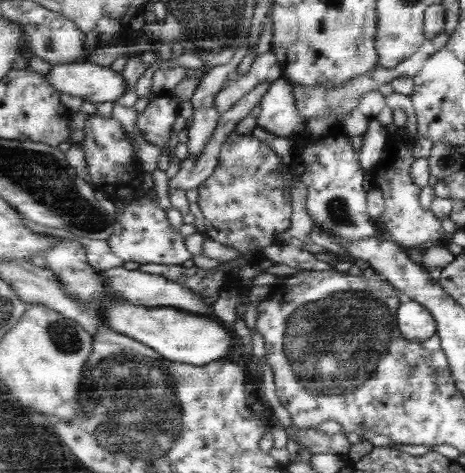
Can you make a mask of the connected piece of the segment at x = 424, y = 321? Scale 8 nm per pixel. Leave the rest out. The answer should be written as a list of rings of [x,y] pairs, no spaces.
[[[402,300],[397,309],[397,324],[402,337],[410,341],[424,341],[437,333],[437,322],[421,302]]]

